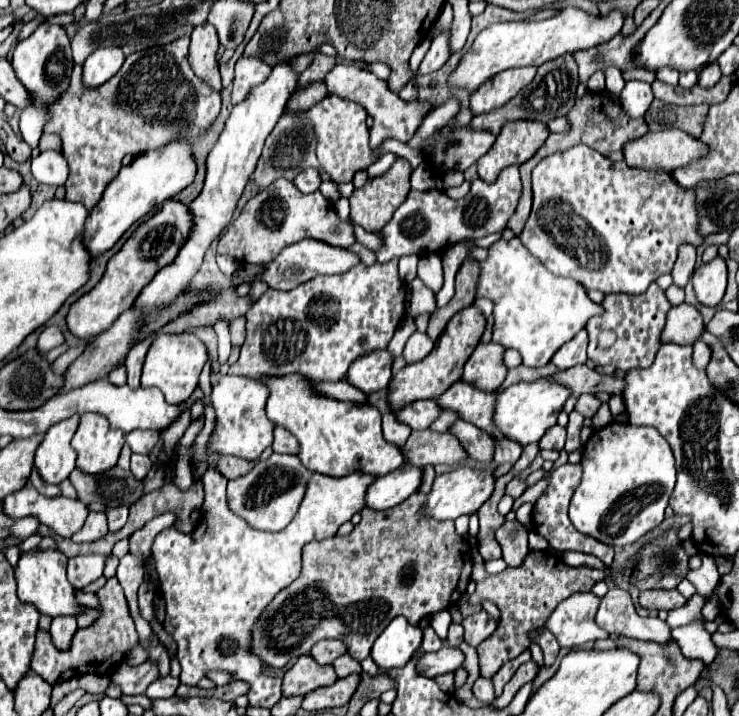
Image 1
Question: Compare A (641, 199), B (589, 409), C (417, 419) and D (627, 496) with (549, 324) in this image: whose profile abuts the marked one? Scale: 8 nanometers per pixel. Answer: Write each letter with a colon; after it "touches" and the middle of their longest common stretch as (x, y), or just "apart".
A: touches (546, 267)
B: apart
C: apart
D: apart

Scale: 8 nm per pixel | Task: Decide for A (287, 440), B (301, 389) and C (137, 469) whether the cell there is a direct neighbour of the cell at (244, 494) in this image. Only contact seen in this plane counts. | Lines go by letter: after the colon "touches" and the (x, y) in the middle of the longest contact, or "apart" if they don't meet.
A: touches (285, 453)
B: touches (304, 465)
C: apart

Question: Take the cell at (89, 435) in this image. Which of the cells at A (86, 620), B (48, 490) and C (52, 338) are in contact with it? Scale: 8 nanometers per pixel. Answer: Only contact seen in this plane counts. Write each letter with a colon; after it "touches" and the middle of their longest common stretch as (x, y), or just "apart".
A: apart
B: apart
C: apart

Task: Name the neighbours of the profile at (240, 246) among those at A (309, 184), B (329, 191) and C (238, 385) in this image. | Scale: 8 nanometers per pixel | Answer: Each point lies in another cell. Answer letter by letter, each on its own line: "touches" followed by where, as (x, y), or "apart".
A: touches (302, 191)
B: touches (325, 197)
C: apart

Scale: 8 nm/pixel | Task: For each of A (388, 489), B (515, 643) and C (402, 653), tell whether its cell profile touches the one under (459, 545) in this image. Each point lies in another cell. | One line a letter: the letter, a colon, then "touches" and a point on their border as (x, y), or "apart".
A: touches (393, 506)
B: touches (471, 571)
C: touches (387, 625)

